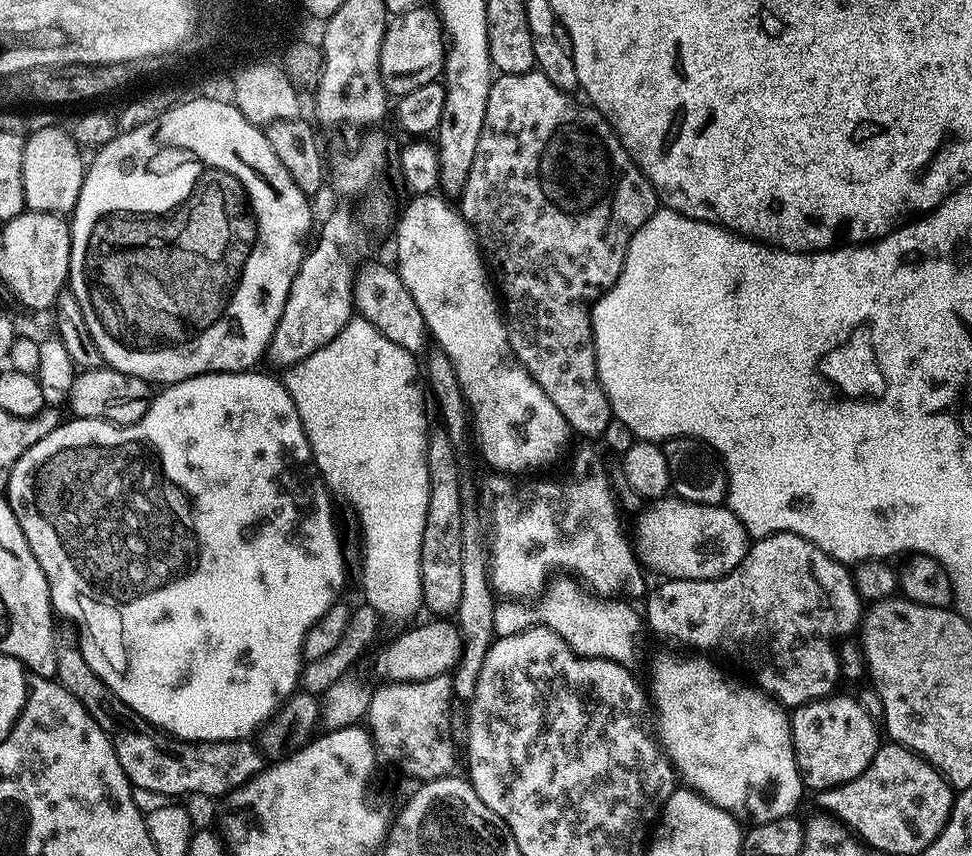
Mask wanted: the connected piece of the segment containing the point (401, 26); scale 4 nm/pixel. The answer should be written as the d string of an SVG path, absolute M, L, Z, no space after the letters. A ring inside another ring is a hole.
M421 6L401 15L395 22L387 25L382 50L380 51L380 77L385 90L393 97L399 98L420 86L435 81L444 71L444 56L442 55L442 25L440 17L431 7Z

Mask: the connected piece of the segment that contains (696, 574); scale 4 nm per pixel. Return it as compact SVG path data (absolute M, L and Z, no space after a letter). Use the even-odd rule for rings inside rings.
M661 498L648 508L640 518L638 538L643 552L653 556L661 577L716 580L744 561L750 537L733 509L719 504L692 504L679 498Z

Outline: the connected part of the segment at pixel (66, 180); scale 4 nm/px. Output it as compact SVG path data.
M57 126L31 133L24 141L22 178L24 179L24 203L29 212L45 212L50 216L71 214L76 208L78 194L82 190L86 160L83 160L80 146L63 127Z

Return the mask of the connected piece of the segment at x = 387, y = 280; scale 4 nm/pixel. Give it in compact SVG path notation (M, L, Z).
M372 264L364 270L362 268L357 273L352 298L355 311L363 319L369 320L382 334L386 334L390 342L413 354L424 354L429 351L430 333L422 318L422 310L418 310L418 302L414 302L410 290L406 290L395 267L388 265L387 268L384 264Z

